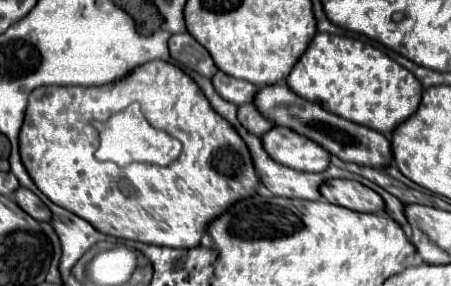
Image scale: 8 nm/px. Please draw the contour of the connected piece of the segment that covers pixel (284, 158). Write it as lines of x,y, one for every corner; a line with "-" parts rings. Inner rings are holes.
275,126
271,128
263,138
261,138
265,152
275,160
281,162
283,166
295,168
295,170
305,170
305,172
323,172
323,170
313,170
313,168
329,168
331,164
331,154
317,146
313,140
299,136
295,130
289,130
285,126

